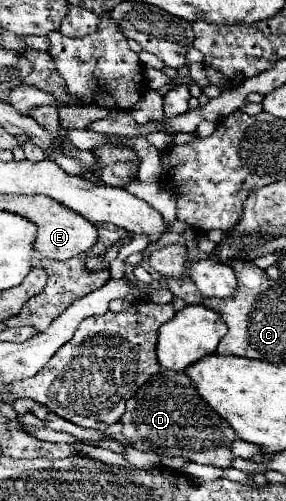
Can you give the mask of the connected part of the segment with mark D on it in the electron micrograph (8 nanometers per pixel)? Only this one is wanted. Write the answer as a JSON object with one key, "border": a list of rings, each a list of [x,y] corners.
{"border":[[[160,370],[154,374],[132,400],[126,404],[126,412],[120,420],[124,424],[122,434],[134,444],[134,448],[144,452],[154,452],[158,456],[182,456],[190,462],[218,466],[218,468],[232,468],[232,460],[236,458],[230,450],[230,444],[238,438],[232,426],[220,418],[196,392],[190,378],[184,372],[172,372],[172,370]]]}

